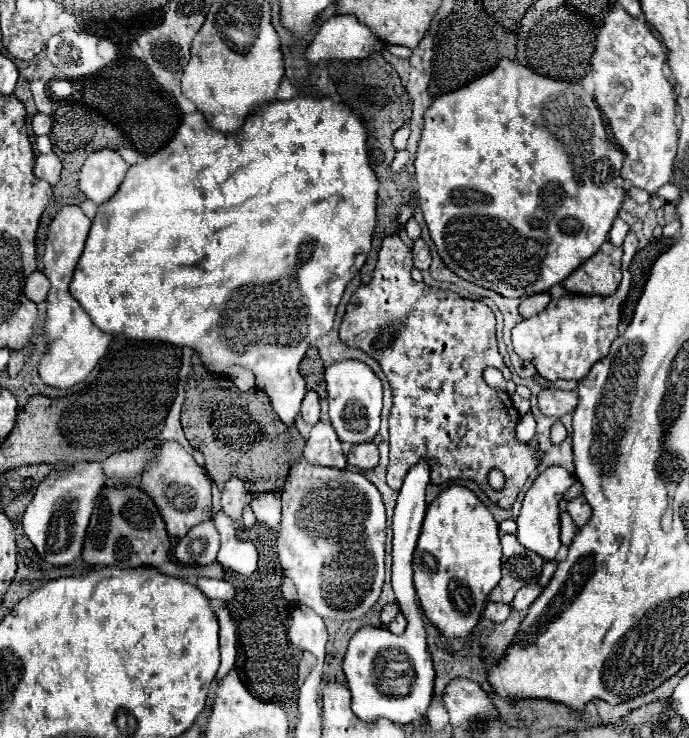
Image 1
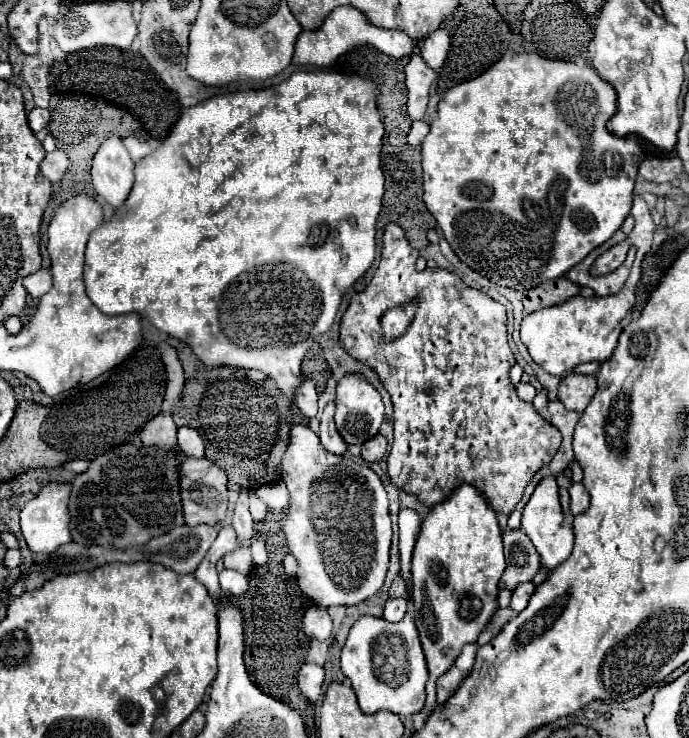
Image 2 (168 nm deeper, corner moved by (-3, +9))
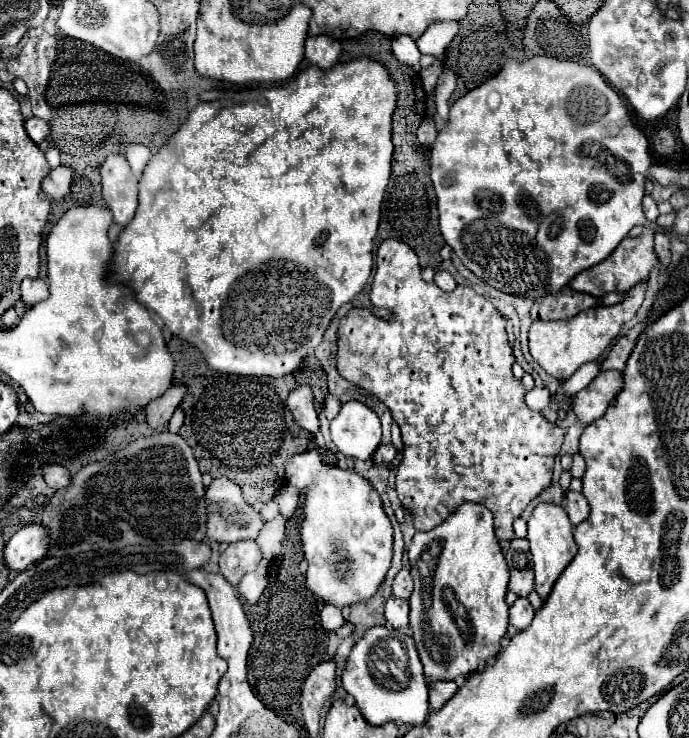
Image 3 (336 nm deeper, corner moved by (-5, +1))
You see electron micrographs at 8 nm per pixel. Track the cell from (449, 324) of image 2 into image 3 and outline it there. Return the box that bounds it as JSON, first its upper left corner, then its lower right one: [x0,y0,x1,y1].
[336,239,564,541]

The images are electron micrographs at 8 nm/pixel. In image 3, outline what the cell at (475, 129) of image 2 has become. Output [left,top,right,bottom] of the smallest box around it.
[430,57,650,299]

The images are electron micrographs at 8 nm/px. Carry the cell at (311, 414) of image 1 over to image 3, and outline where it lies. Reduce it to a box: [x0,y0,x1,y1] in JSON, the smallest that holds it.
[288,385,326,449]

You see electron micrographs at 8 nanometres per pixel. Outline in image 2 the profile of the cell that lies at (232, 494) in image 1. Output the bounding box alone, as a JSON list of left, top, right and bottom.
[232,489,254,539]

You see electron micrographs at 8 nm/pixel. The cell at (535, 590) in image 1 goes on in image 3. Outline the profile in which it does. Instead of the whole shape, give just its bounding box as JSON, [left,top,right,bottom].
[510,597,534,631]

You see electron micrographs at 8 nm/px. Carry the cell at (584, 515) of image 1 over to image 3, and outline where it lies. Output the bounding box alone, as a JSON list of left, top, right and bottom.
[564,491,590,525]

